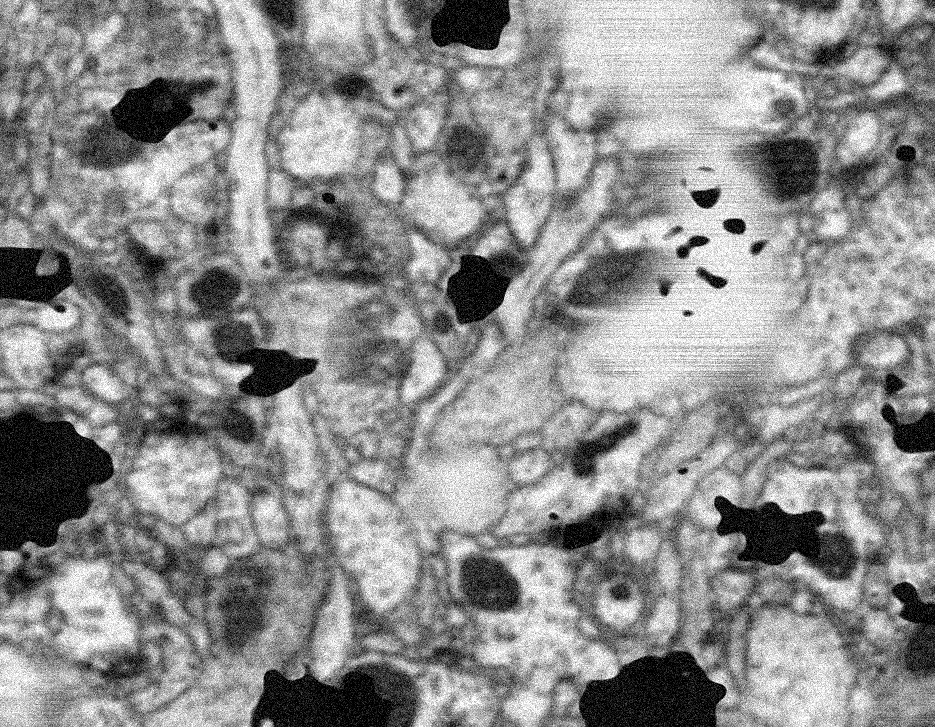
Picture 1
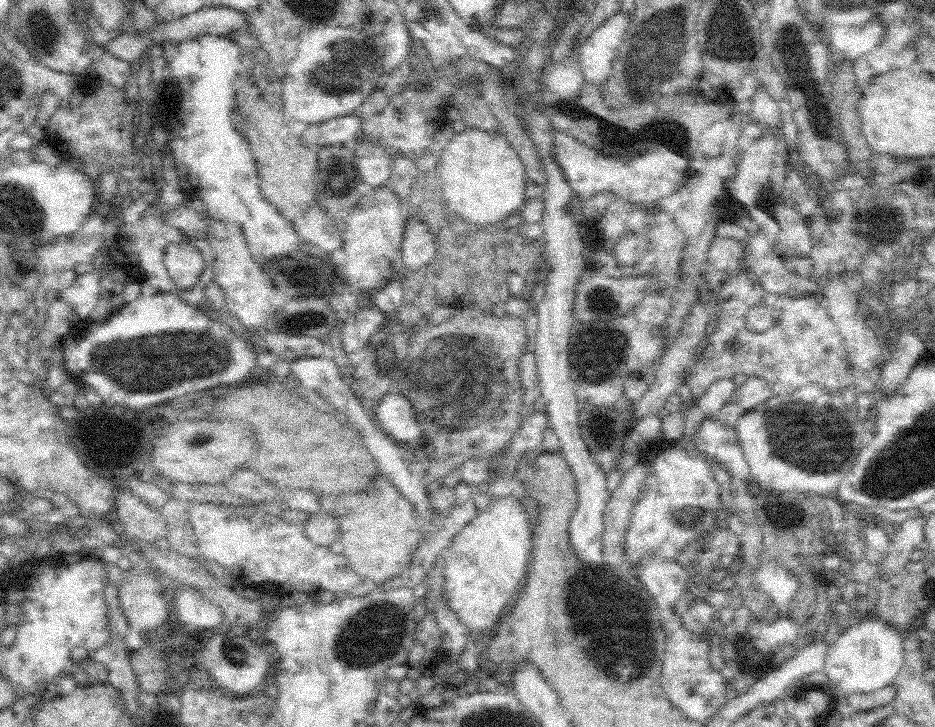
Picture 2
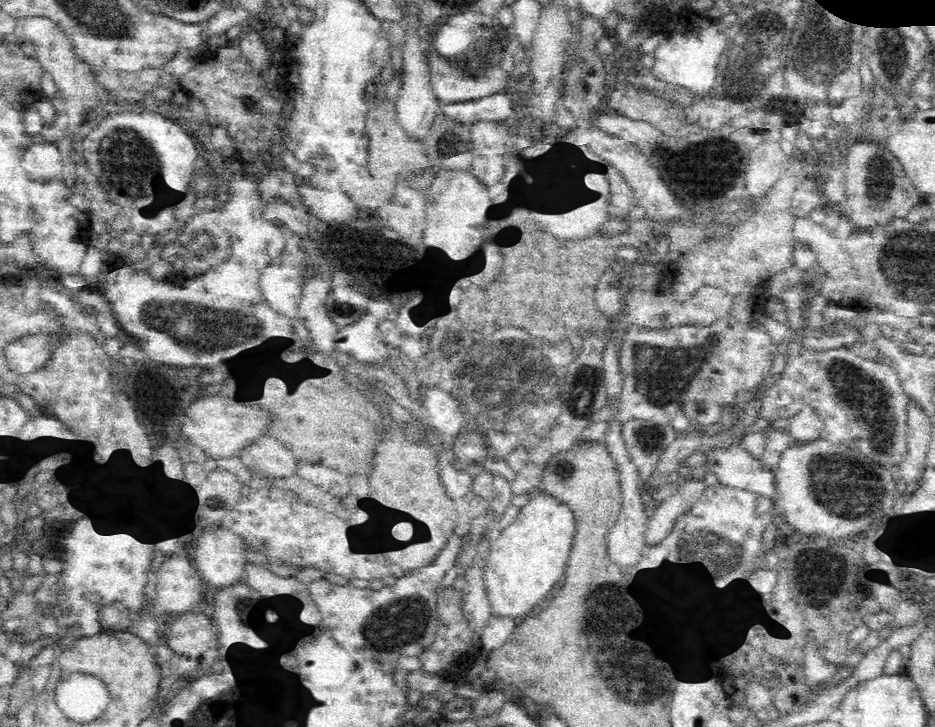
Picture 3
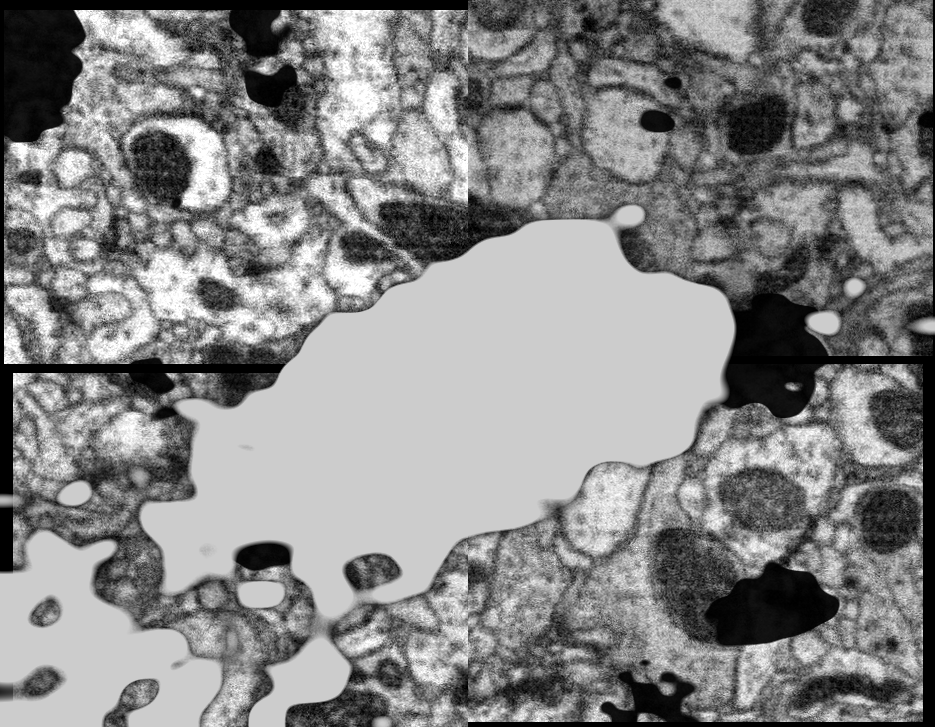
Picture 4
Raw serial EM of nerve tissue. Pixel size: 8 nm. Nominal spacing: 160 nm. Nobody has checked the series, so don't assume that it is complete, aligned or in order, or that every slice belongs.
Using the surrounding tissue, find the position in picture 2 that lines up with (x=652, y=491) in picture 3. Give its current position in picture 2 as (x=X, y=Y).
(x=611, y=466)

